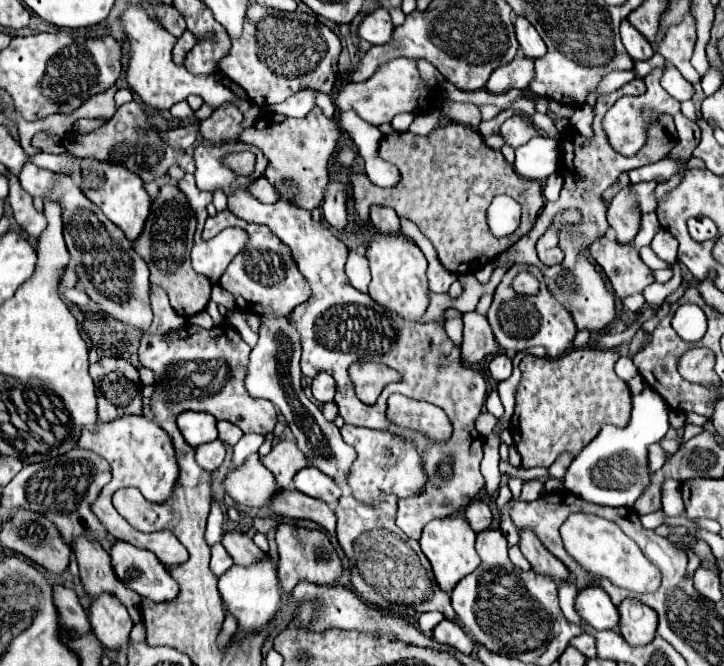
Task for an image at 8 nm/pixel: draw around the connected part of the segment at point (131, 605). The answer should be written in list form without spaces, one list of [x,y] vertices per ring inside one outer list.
[[[77,537],[73,541],[73,553],[77,557],[81,583],[85,587],[85,593],[89,595],[89,599],[99,597],[101,593],[115,595],[127,607],[131,619],[135,623],[139,623],[141,621],[141,609],[139,609],[141,597],[137,593],[133,593],[131,589],[127,589],[117,579],[117,575],[113,573],[113,567],[111,567],[109,553],[97,541],[89,541],[85,537]]]

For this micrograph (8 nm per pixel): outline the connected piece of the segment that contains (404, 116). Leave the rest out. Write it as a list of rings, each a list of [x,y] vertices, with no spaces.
[[[401,113],[401,115],[397,115],[397,117],[391,121],[391,125],[393,125],[395,131],[407,131],[413,121],[415,121],[413,113]]]

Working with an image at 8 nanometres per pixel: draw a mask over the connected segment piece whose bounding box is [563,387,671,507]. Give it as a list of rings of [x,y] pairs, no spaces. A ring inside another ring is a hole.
[[[645,387],[639,395],[633,397],[629,423],[625,427],[605,425],[601,433],[573,459],[563,479],[565,489],[589,503],[609,507],[633,507],[633,503],[651,483],[647,447],[665,437],[669,429],[669,411],[671,409],[663,401],[663,397],[655,389]]]

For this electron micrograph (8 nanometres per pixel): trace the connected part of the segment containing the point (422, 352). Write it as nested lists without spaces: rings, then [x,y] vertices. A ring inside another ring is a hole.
[[[201,143],[195,147],[195,181],[197,187],[203,191],[217,191],[221,189],[227,195],[229,211],[237,215],[239,219],[245,219],[247,223],[259,223],[267,225],[285,245],[291,247],[293,259],[299,267],[299,271],[305,275],[305,279],[311,283],[311,299],[303,305],[298,305],[289,315],[289,319],[295,323],[297,331],[301,333],[301,373],[305,377],[315,377],[319,371],[327,371],[337,381],[337,395],[335,403],[339,407],[339,415],[349,425],[357,427],[369,427],[379,431],[389,431],[399,437],[407,437],[415,443],[415,447],[421,453],[421,465],[429,477],[425,491],[399,499],[397,509],[397,527],[401,527],[407,537],[419,539],[423,527],[433,519],[449,517],[455,511],[461,511],[471,503],[471,499],[483,489],[485,481],[479,471],[479,463],[483,459],[483,437],[475,429],[475,419],[481,413],[485,405],[485,397],[489,389],[488,383],[481,377],[481,373],[473,369],[463,369],[459,363],[459,349],[455,343],[447,337],[445,329],[433,323],[411,323],[403,317],[385,311],[381,305],[377,305],[369,295],[353,289],[345,275],[345,261],[347,261],[347,247],[345,243],[335,237],[333,229],[327,227],[321,221],[313,221],[311,213],[307,209],[301,209],[289,201],[277,201],[275,205],[265,205],[259,199],[255,199],[247,187],[254,180],[264,174],[269,165],[268,159],[263,157],[261,150],[243,143],[223,143],[223,145],[209,145]],[[233,151],[249,151],[256,156],[255,171],[251,177],[242,177],[242,181],[235,179],[233,173],[219,163],[219,159]],[[355,361],[375,361],[385,363],[387,367],[395,369],[401,375],[399,383],[391,383],[375,405],[367,405],[363,409],[363,403],[357,399],[351,379],[347,375],[347,367]],[[391,393],[401,393],[411,399],[423,399],[427,403],[433,403],[441,407],[451,425],[453,425],[453,437],[447,443],[435,445],[421,433],[413,433],[401,427],[395,427],[387,421],[387,399]],[[453,455],[453,477],[443,481],[437,475],[437,465],[445,457]]]

